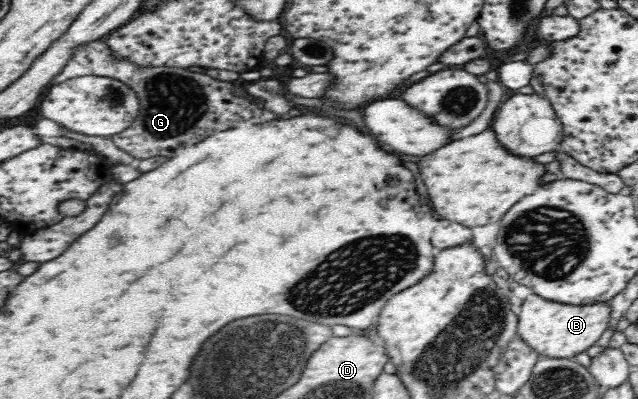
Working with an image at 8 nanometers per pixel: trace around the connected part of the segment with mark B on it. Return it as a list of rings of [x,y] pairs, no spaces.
[[[534,293],[528,295],[521,305],[521,313],[519,313],[518,318],[518,336],[540,356],[574,359],[577,354],[585,351],[587,347],[605,340],[610,333],[610,325],[608,325],[610,315],[610,304],[607,301],[591,303],[591,305],[569,305],[559,301],[549,301]]]

